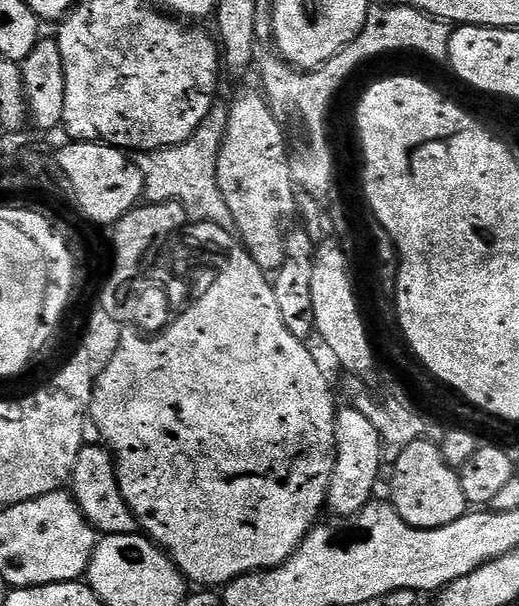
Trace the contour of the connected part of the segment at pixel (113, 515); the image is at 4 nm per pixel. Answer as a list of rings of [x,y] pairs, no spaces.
[[[101,445],[97,447],[82,446],[77,452],[77,458],[73,460],[73,469],[69,472],[68,490],[85,519],[94,531],[102,536],[107,535],[136,535],[139,528],[137,519],[131,513],[127,501],[117,484],[114,474],[115,464],[106,448]]]

